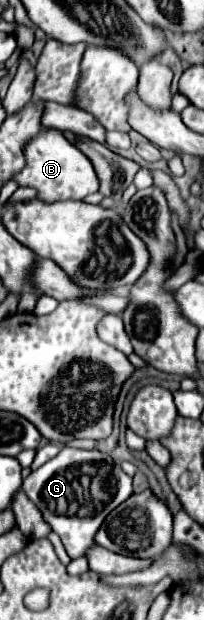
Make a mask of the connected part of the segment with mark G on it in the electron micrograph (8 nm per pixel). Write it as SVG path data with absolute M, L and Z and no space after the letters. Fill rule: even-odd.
M63 446L55 458L51 458L41 468L33 470L23 480L23 492L41 510L43 518L49 522L53 532L61 536L67 554L71 558L79 558L93 544L95 532L103 524L105 516L133 494L133 478L127 476L109 454L103 454L99 450L79 450ZM81 472L91 472L89 494L85 494L85 490L81 488ZM87 498L91 498L93 506L85 504Z

